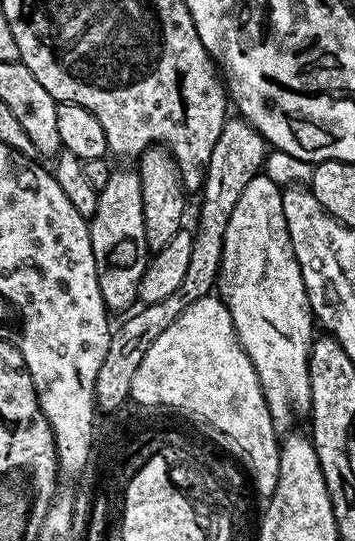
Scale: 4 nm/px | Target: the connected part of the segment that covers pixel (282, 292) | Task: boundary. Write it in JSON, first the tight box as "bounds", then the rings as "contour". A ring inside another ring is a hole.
{"bounds":[217,173,316,432],"contour":[[[265,173],[257,174],[248,183],[248,188],[244,188],[236,209],[232,211],[232,220],[228,220],[228,232],[224,232],[222,273],[218,276],[217,285],[220,290],[222,286],[220,294],[230,310],[238,342],[256,368],[274,425],[279,431],[286,432],[291,429],[294,410],[305,415],[310,409],[310,349],[314,347],[316,319],[310,311],[304,276],[300,276],[300,264],[292,252],[292,240],[284,220],[282,192],[283,187],[266,177]]]}

